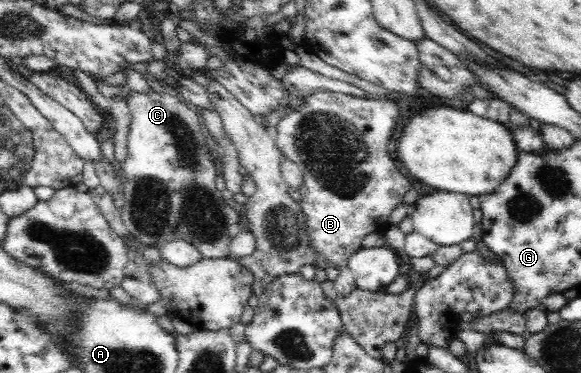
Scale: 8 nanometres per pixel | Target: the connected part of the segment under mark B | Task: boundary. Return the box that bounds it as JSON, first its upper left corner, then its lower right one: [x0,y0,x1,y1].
[271,91,411,295]

